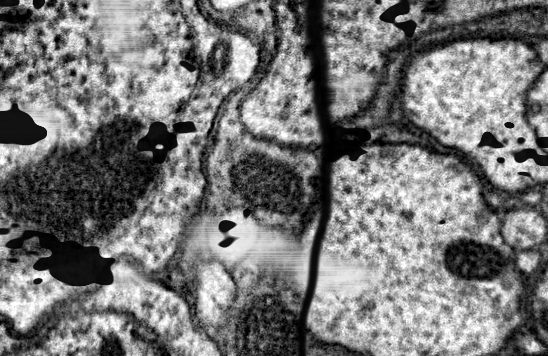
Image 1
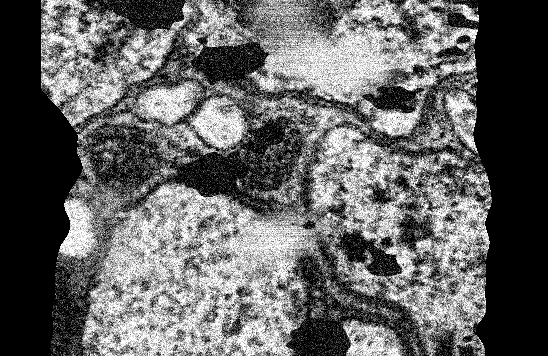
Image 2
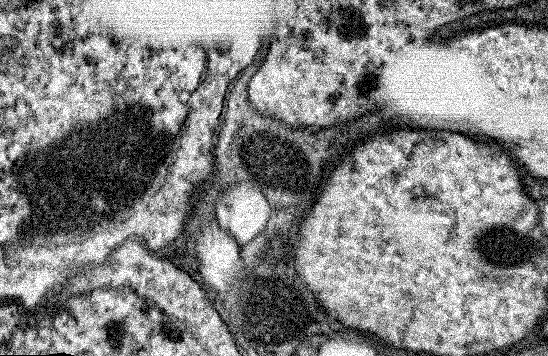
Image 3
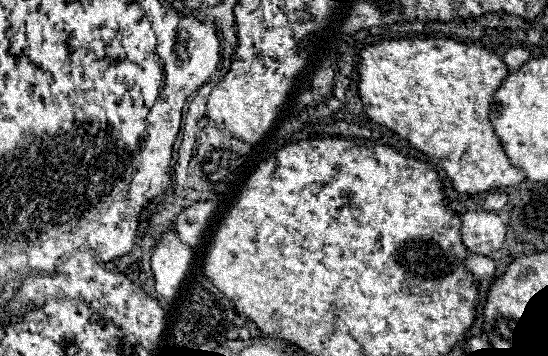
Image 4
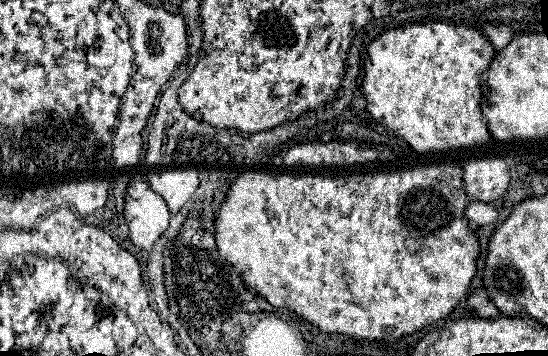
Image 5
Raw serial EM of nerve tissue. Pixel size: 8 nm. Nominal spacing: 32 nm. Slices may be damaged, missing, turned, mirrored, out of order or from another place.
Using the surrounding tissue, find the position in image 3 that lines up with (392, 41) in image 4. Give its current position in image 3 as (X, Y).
(466, 32)

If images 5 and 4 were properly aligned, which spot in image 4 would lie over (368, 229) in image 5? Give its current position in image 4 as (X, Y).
(360, 268)

